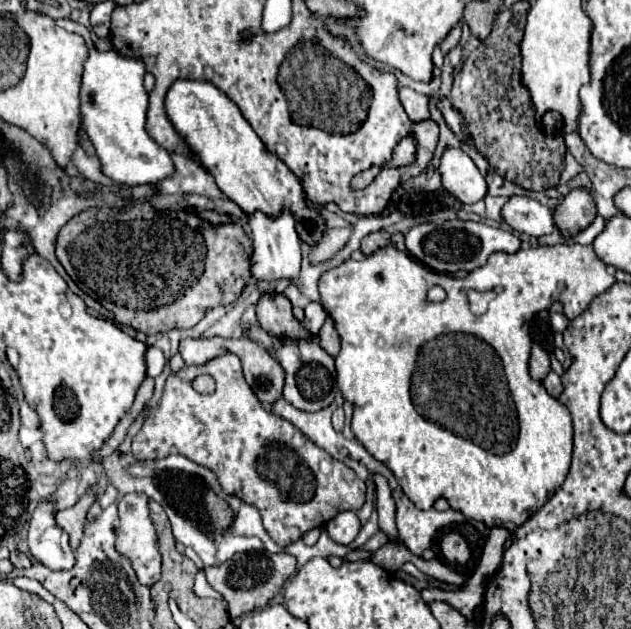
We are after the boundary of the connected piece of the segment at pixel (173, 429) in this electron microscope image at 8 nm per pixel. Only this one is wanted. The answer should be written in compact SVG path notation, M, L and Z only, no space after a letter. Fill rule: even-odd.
M231 353L199 367L185 367L171 375L165 383L159 407L149 411L147 421L131 445L131 453L137 461L163 459L175 451L193 463L211 469L227 495L235 493L235 497L241 501L257 507L261 511L265 531L279 547L295 543L309 529L325 525L341 511L361 509L365 501L365 483L347 465L335 461L331 455L327 455L327 451L319 449L315 443L303 437L303 433L287 419L275 415L259 403L257 395L251 391L243 377L239 357ZM201 373L207 373L215 379L217 389L213 395L201 395L191 387L191 381Z

